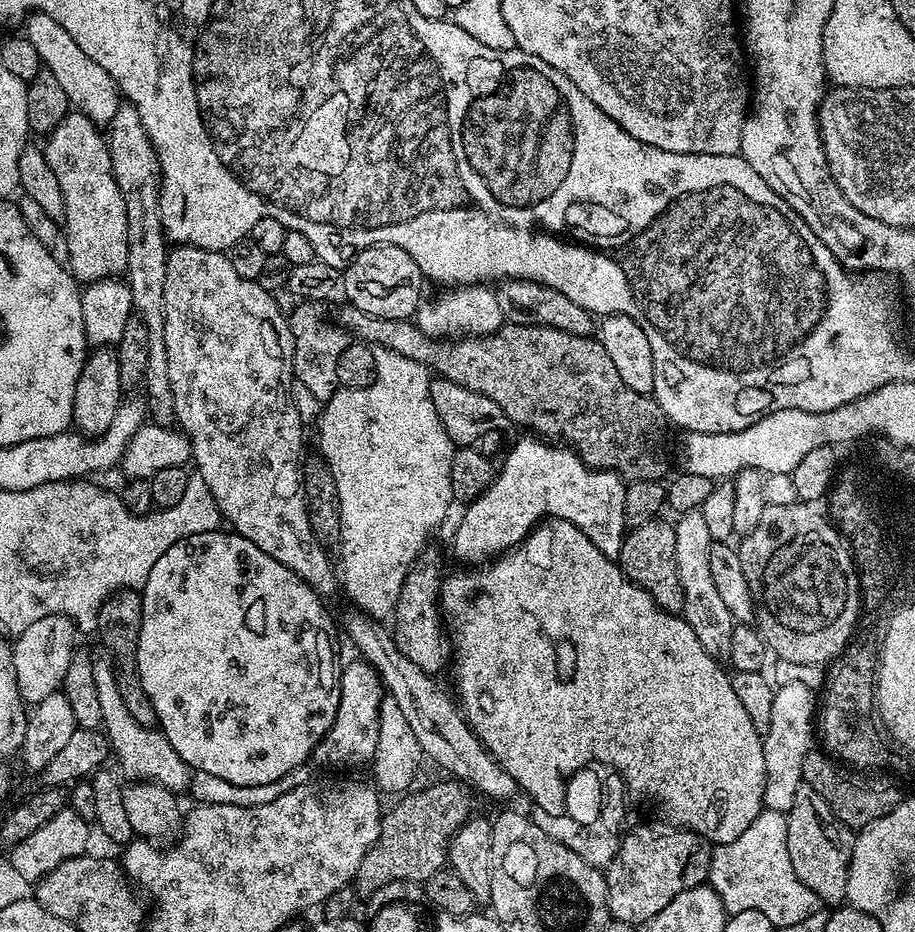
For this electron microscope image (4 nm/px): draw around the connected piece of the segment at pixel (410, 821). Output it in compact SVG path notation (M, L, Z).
M444 778L441 784L416 791L409 791L403 798L397 799L400 801L381 815L378 838L374 846L366 850L366 858L362 858L356 871L360 880L376 880L376 884L381 886L398 879L425 882L448 864L448 847L454 834L474 812L473 789L461 780Z

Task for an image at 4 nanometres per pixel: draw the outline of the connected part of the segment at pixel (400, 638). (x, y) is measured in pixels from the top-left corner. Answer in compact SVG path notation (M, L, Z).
M425 547L410 566L402 582L402 594L398 594L390 631L396 639L398 650L402 650L402 654L406 654L414 666L422 666L422 670L440 674L444 663L450 660L450 644L446 639L446 625L440 611L440 587L444 585L446 569L440 561L439 550L432 547Z

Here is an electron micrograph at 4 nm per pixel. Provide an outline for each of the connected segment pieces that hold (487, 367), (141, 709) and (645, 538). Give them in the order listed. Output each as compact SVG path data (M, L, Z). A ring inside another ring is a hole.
M344 306L338 318L338 324L347 333L351 334L357 341L363 342L369 346L377 348L389 348L398 354L402 354L406 358L414 358L414 362L424 364L437 377L449 380L450 382L458 382L462 386L466 386L470 390L474 390L478 394L482 394L486 398L490 398L490 402L494 402L504 411L505 417L509 421L513 420L516 424L521 424L524 428L529 428L529 433L535 434L537 437L543 438L549 442L555 442L557 445L572 449L577 458L589 468L602 468L610 472L617 472L625 481L630 480L658 480L663 481L664 475L668 472L668 431L670 425L664 417L664 412L658 406L658 402L651 395L639 392L638 390L630 390L630 386L626 386L626 382L622 382L622 378L618 375L618 370L614 366L614 361L607 356L606 350L602 350L599 339L592 336L579 336L578 334L566 334L564 330L554 330L546 326L522 326L521 324L504 323L496 332L492 332L489 336L465 336L463 338L433 338L427 336L426 333L418 327L411 319L395 320L394 318L378 318L366 314L362 310L351 306Z
M123 588L113 596L108 596L106 602L102 602L98 614L98 626L96 632L104 643L104 648L109 652L110 663L116 673L118 682L118 694L122 694L122 702L134 722L147 728L156 728L156 715L154 714L154 702L146 698L146 690L142 690L140 676L136 672L136 655L138 654L138 634L142 622L142 595L135 588Z
M657 518L625 531L618 563L639 588L654 598L659 608L667 612L683 613L682 582L678 578L678 562L674 558L674 527L669 521L667 524L664 518Z

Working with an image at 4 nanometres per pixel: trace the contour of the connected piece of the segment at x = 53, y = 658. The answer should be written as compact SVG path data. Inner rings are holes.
M62 614L38 618L38 622L26 626L26 630L15 637L12 646L14 674L18 674L18 690L25 705L37 704L42 702L42 698L50 698L50 694L61 691L66 678L66 666L70 666L70 658L78 651L76 639L76 624L69 616Z

